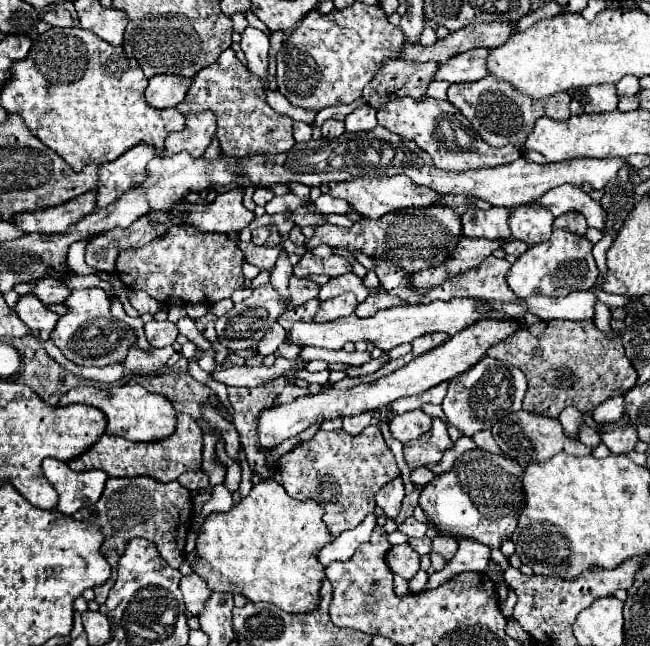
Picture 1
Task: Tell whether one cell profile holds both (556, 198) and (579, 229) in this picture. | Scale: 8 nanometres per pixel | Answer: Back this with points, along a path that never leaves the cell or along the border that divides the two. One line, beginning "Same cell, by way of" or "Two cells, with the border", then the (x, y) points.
Two cells, with the border (556, 218), (563, 216), (565, 213), (577, 212), (583, 215), (583, 217), (585, 217), (588, 227)

